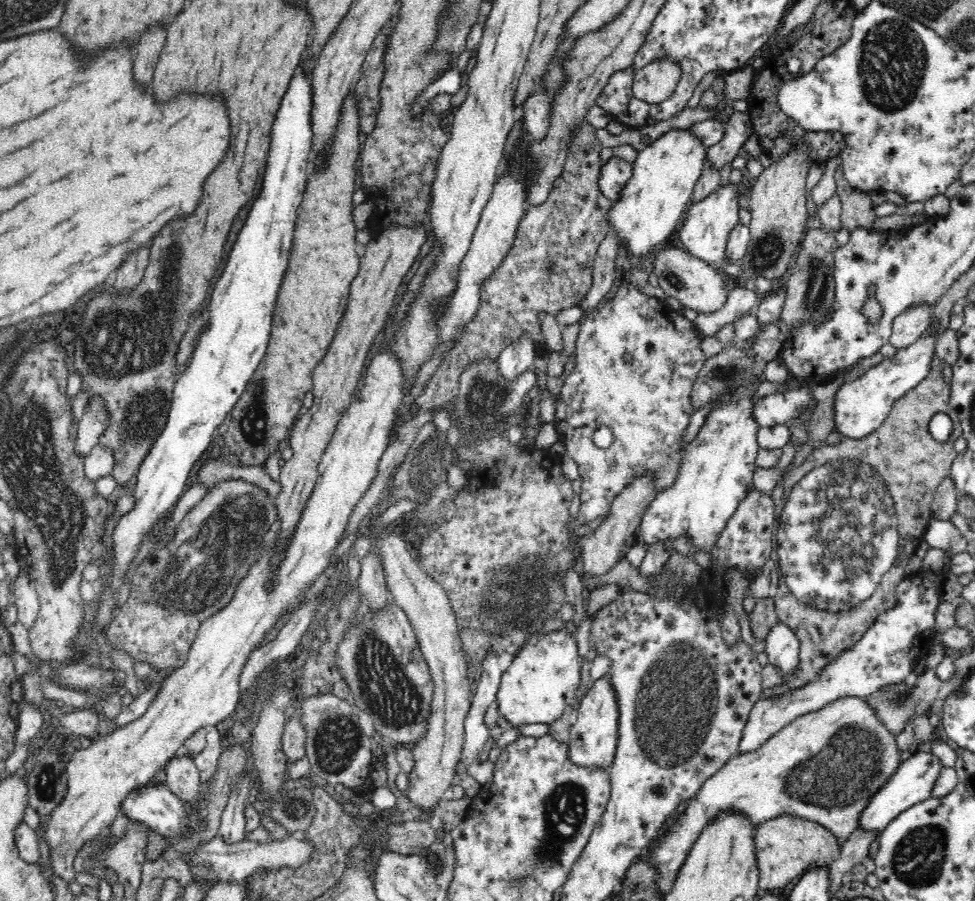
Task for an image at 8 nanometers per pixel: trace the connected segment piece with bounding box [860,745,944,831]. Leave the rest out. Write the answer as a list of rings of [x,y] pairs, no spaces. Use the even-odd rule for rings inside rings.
[[[928,747],[914,749],[908,754],[902,764],[898,767],[897,773],[877,792],[873,800],[861,818],[861,826],[877,828],[882,830],[890,819],[896,818],[900,812],[910,808],[916,802],[922,802],[933,796],[933,788],[944,768],[942,759]]]

